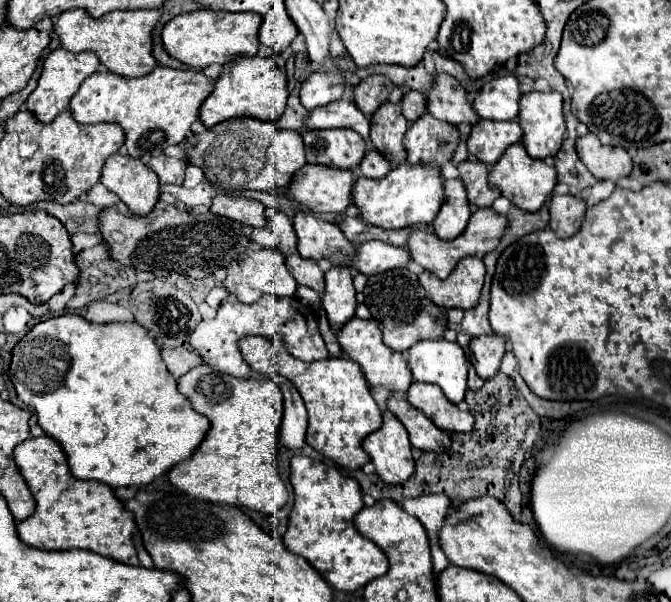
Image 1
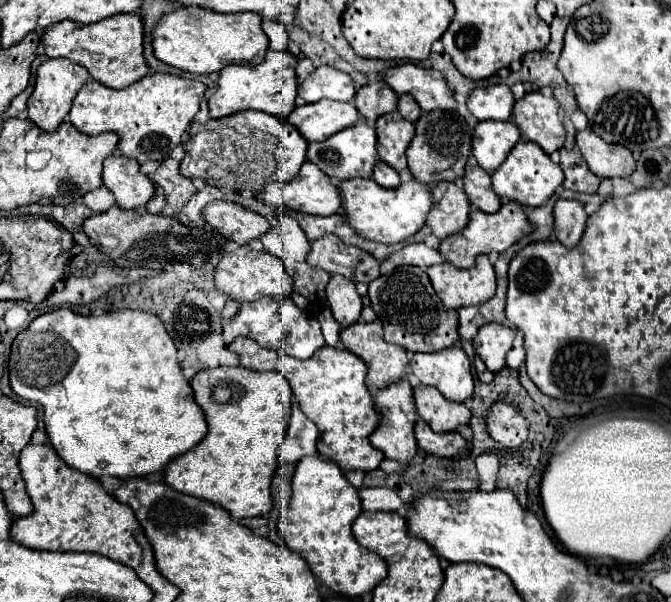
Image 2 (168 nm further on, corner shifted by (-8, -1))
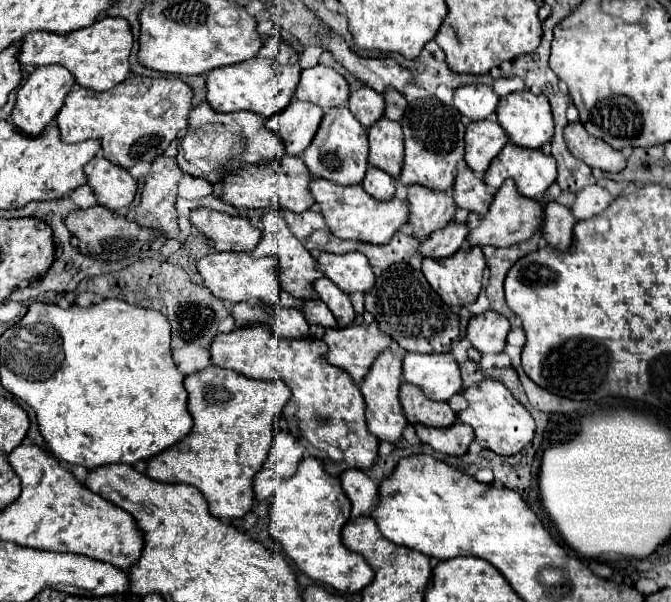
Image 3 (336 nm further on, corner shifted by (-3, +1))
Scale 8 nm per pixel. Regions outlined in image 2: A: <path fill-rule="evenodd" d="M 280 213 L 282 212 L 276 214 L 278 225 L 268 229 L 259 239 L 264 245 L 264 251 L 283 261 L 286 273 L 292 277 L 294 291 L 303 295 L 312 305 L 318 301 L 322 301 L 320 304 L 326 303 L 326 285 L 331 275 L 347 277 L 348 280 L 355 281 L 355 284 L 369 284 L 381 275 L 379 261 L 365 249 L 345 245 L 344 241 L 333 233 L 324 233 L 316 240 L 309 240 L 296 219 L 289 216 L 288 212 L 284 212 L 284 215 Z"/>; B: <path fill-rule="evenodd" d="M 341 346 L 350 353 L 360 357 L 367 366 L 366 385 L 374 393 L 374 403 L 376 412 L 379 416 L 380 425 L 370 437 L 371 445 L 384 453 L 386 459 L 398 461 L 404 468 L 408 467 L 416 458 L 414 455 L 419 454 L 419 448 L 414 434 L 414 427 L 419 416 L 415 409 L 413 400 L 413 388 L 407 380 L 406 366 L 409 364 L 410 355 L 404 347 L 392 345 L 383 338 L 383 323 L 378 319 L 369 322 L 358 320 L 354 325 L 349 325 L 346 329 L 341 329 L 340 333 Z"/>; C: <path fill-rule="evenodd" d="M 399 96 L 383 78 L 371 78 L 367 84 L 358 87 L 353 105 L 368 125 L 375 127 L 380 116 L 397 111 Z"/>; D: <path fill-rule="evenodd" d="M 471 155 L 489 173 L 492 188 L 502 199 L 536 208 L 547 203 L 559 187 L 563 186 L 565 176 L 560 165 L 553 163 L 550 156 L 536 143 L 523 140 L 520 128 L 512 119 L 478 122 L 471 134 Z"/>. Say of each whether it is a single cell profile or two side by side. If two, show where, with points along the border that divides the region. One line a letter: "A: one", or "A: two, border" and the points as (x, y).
A: two, border (310, 240), (310, 248), (305, 260), (309, 264), (331, 274)
B: two, border (406, 378), (404, 377), (375, 391)
C: one
D: two, border (521, 138), (505, 157), (491, 176)

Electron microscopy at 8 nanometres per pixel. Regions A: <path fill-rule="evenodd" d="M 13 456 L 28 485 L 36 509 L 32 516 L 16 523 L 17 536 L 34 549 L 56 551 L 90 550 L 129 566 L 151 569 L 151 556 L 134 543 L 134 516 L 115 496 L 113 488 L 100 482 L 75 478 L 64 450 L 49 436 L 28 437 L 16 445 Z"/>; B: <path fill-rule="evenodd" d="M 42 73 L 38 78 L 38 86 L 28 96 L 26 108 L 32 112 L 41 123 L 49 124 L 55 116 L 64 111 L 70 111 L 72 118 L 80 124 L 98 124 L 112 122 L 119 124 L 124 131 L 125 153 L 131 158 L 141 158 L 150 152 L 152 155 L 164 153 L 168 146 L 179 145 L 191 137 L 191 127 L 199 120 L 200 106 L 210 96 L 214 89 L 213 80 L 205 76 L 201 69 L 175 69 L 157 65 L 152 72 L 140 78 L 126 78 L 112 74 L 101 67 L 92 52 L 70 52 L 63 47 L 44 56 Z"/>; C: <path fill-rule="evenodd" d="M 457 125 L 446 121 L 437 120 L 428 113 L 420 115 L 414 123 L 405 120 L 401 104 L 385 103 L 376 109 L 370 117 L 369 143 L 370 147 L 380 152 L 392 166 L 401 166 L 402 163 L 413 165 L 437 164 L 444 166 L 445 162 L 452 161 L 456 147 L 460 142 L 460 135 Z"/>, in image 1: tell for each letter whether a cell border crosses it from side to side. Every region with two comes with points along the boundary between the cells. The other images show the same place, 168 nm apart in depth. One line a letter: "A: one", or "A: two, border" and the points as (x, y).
A: one
B: two, border (102, 68), (89, 74), (79, 84), (77, 90), (69, 99), (69, 110)
C: two, border (410, 124), (406, 128), (402, 139), (407, 162)

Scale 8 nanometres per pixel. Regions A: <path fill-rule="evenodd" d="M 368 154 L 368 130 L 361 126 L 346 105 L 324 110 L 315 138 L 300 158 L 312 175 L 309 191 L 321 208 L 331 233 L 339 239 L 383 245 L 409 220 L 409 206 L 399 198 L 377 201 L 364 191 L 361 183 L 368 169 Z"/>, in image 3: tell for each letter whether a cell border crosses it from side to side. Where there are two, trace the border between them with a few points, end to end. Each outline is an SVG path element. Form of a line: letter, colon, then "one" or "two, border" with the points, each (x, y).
A: two, border (312, 178), (326, 178), (335, 183), (345, 185), (360, 185)

